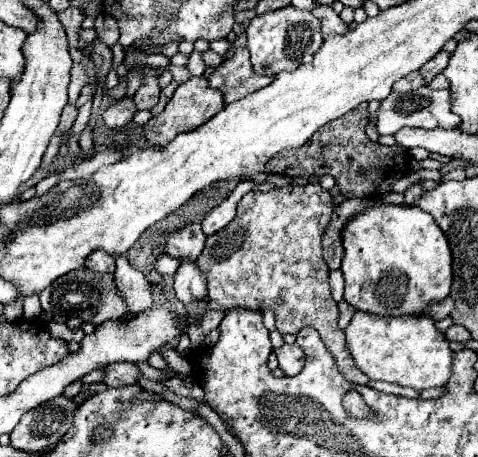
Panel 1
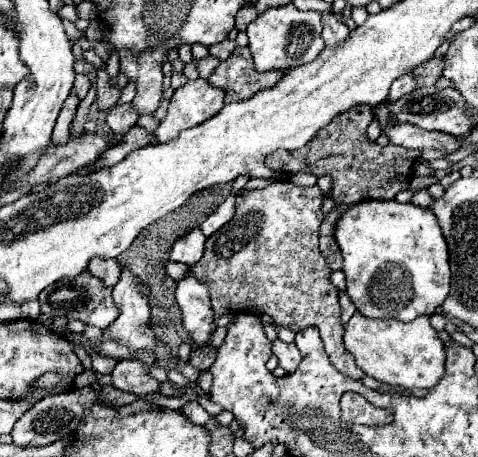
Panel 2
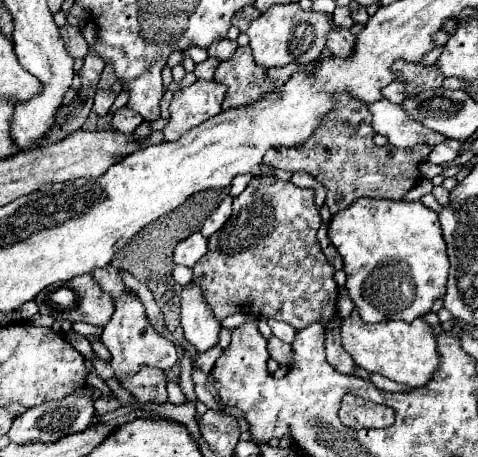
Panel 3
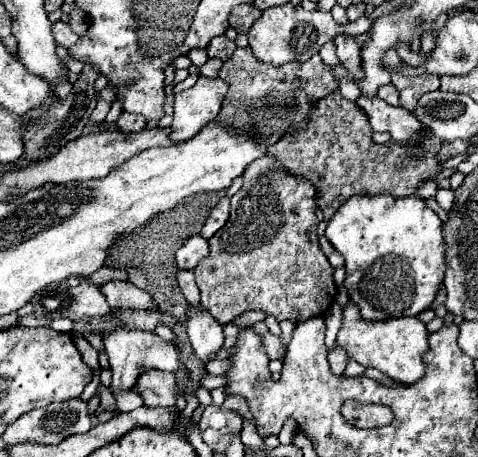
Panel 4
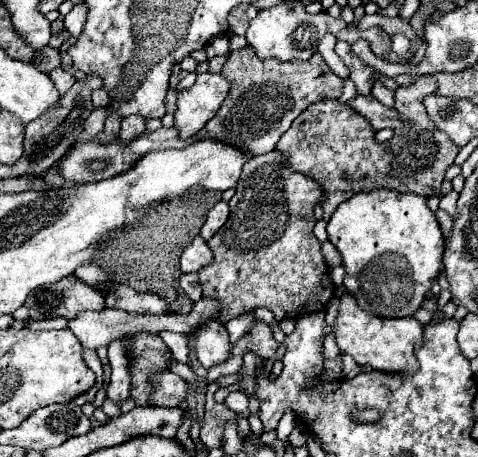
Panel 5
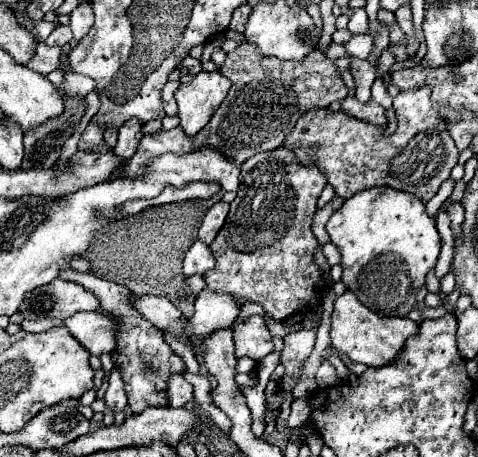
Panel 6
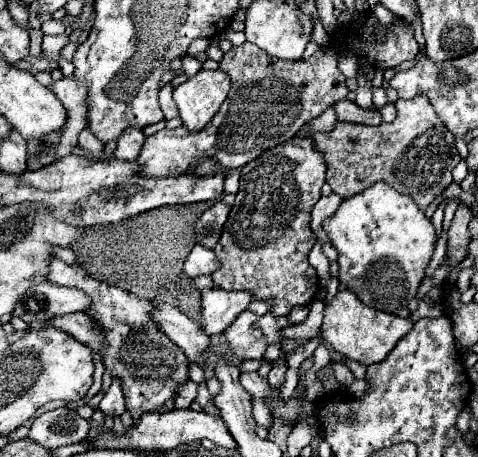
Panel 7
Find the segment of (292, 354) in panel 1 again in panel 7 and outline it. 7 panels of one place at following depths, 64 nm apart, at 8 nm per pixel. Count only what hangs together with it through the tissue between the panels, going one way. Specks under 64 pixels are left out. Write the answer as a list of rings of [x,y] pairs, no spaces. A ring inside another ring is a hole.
[[[246,310],[232,322],[232,328],[224,332],[226,340],[230,342],[232,352],[240,360],[246,360],[246,358],[262,360],[270,346],[270,342],[266,340],[264,332],[256,326],[256,322],[258,322],[258,316]]]

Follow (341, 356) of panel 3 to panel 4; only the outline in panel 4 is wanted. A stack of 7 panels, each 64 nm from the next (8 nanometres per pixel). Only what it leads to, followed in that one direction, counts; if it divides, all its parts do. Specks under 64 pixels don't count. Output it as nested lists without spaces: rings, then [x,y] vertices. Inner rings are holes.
[[[268,154],[256,160],[248,172],[244,172],[244,186],[232,196],[228,224],[224,224],[224,228],[220,228],[220,232],[208,240],[210,256],[200,260],[200,264],[194,268],[196,284],[202,296],[200,304],[208,308],[208,312],[220,324],[228,324],[248,310],[260,310],[274,316],[278,322],[290,320],[294,324],[316,316],[328,316],[330,306],[336,300],[336,284],[332,278],[334,268],[318,244],[316,228],[320,220],[316,218],[314,194],[316,188],[308,180],[288,174],[282,164]],[[336,344],[330,352],[328,352],[328,362],[330,362],[330,368],[334,374],[344,374],[346,366],[348,366],[348,354],[344,350],[340,350],[340,346]]]

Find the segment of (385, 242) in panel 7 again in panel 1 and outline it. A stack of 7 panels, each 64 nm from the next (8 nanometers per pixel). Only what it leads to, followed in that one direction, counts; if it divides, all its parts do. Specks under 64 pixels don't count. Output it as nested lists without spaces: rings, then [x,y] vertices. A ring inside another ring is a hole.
[[[374,206],[358,216],[354,216],[348,226],[342,230],[344,242],[344,260],[342,272],[346,278],[344,300],[352,304],[356,310],[380,314],[380,316],[406,316],[420,314],[432,300],[442,300],[450,294],[452,286],[452,252],[444,232],[440,232],[438,224],[428,216],[428,212],[420,208],[408,206]]]

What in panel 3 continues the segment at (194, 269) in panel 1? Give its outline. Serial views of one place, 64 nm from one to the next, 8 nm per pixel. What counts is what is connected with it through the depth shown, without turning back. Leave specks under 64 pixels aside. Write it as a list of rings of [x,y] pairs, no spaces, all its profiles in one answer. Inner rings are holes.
[[[194,282],[182,288],[180,306],[182,306],[180,316],[182,316],[182,328],[186,340],[198,352],[206,352],[208,348],[216,346],[220,322],[214,318],[204,292]]]

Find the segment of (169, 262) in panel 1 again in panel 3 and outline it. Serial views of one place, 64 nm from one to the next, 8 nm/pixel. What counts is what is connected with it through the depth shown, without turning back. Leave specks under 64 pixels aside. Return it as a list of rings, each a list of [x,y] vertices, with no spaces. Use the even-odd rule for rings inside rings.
[[[174,266],[174,268],[172,268],[172,278],[174,278],[180,286],[190,284],[190,280],[192,280],[192,270],[186,268],[186,266]]]

